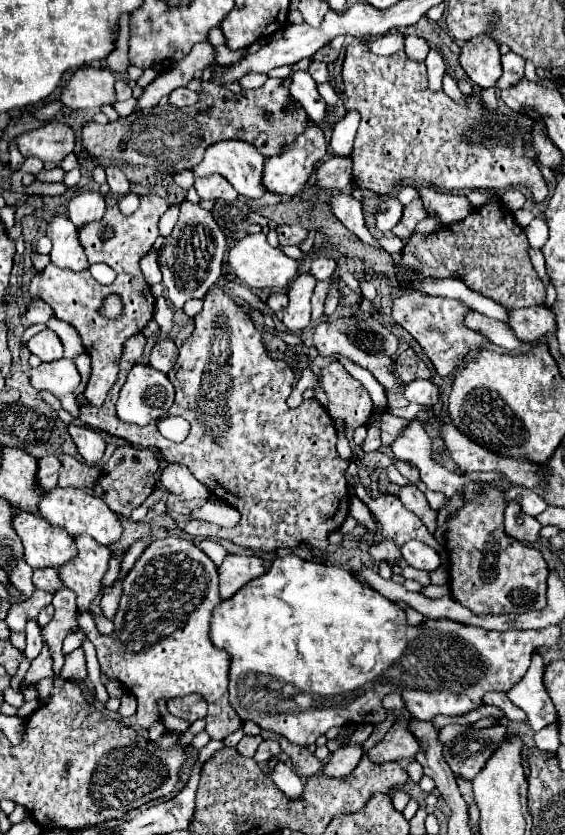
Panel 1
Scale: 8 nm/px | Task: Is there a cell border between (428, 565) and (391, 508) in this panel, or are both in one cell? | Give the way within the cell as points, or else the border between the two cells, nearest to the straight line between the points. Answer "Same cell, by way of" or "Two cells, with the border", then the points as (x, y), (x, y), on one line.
Two cells, with the border (402, 546), (405, 543), (408, 543), (409, 541), (419, 540), (423, 541), (423, 543), (430, 545), (433, 549), (436, 549), (440, 552)

